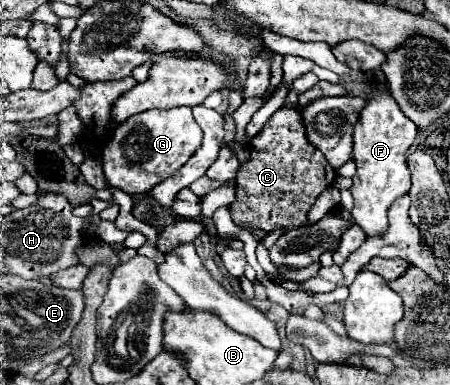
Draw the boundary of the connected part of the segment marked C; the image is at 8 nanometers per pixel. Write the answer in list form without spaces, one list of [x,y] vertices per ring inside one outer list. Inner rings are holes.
[[[296,108],[278,110],[264,128],[248,142],[250,160],[240,166],[236,176],[236,202],[230,206],[230,214],[236,224],[250,224],[254,228],[274,232],[278,228],[296,228],[306,224],[306,214],[316,198],[334,182],[334,168],[326,162],[324,154],[314,150],[310,142],[306,142],[306,134],[302,130],[302,118]]]

